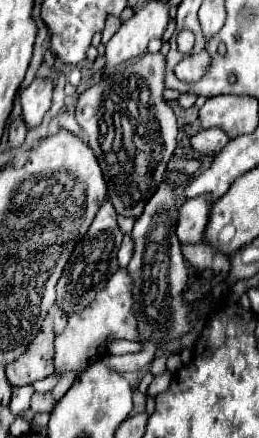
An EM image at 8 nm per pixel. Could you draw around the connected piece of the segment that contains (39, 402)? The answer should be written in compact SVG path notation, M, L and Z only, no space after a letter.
M36 393L36 395L32 397L32 405L30 405L30 407L32 407L34 413L38 413L38 411L52 411L54 403L56 403L56 399L52 397L52 393L44 393L44 395Z

